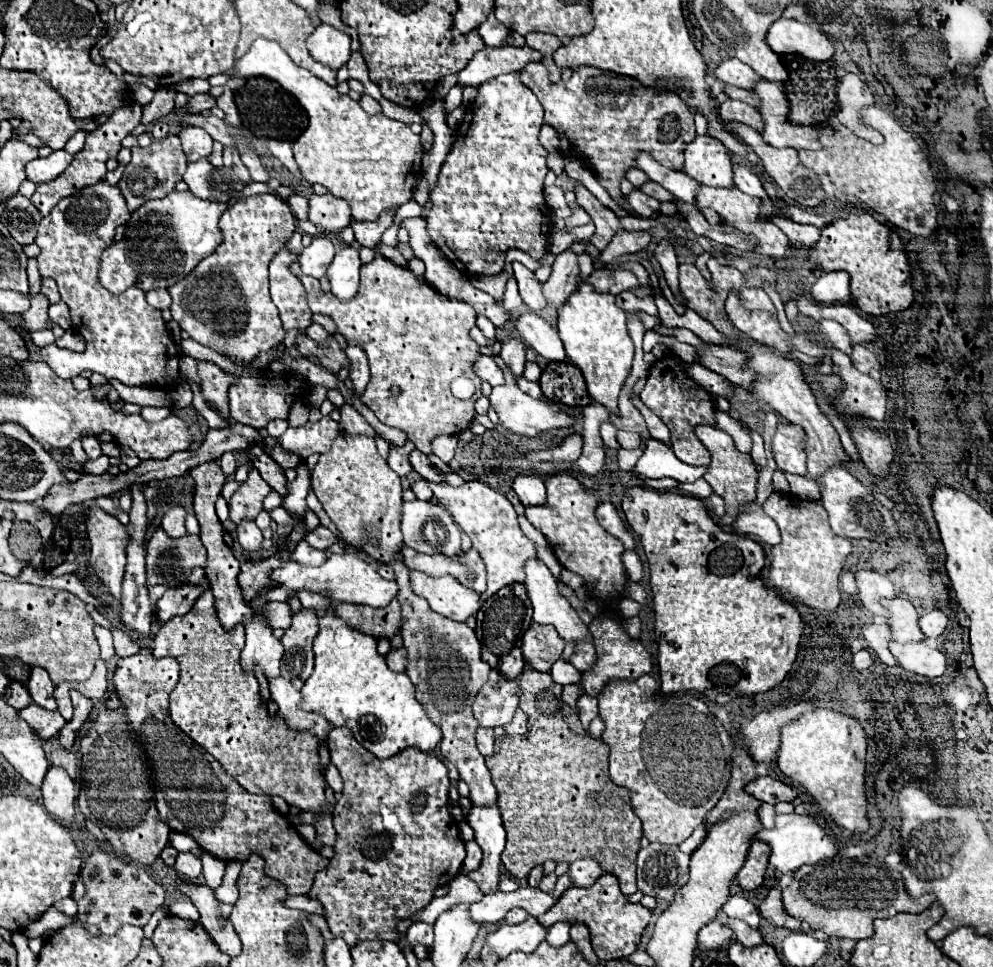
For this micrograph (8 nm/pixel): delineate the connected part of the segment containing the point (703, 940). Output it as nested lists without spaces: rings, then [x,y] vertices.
[[[710,921],[700,933],[698,933],[698,949],[700,951],[710,951],[710,949],[720,949],[728,939],[732,939],[732,931],[722,925],[720,921]]]

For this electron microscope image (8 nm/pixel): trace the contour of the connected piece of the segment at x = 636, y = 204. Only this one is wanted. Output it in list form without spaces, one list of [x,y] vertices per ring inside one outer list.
[[[634,189],[626,195],[626,203],[630,205],[630,209],[640,215],[640,217],[650,217],[654,213],[658,213],[660,203],[648,195],[644,195],[640,189]]]

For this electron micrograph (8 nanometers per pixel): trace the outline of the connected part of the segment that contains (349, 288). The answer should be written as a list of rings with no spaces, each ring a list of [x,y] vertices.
[[[342,247],[336,251],[332,263],[328,265],[326,277],[330,281],[330,293],[340,301],[348,301],[358,291],[358,269],[360,269],[358,251],[350,247]]]

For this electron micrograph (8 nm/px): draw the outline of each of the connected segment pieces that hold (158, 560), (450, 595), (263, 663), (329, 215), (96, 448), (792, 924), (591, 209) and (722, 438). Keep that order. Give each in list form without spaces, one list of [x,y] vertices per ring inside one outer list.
[[[158,527],[150,541],[146,543],[146,587],[154,587],[154,585],[164,585],[166,589],[178,589],[180,585],[188,583],[188,577],[192,573],[194,567],[206,567],[206,549],[200,541],[198,535],[190,535],[186,533],[180,539],[172,539],[168,537],[168,533]]]
[[[410,569],[410,585],[416,595],[424,597],[430,603],[432,611],[438,611],[452,621],[466,621],[480,609],[480,595],[466,589],[450,575],[430,577],[416,569]]]
[[[258,603],[254,609],[254,619],[246,623],[246,647],[240,655],[240,663],[244,671],[254,673],[260,669],[266,679],[274,679],[280,675],[280,659],[284,647],[280,639],[272,635],[272,629],[260,621],[260,609],[264,603]]]
[[[330,193],[308,197],[308,219],[324,233],[338,233],[350,225],[352,215],[344,199],[336,199]]]
[[[84,437],[82,439],[82,445],[84,445],[84,451],[90,459],[96,459],[102,455],[102,449],[100,449],[100,443],[94,439],[94,437]]]
[[[774,887],[768,897],[760,903],[760,913],[764,915],[766,921],[770,921],[772,925],[776,927],[786,927],[790,931],[802,931],[802,921],[798,919],[792,919],[786,911],[784,911],[784,905],[782,905],[782,893],[778,887]]]
[[[576,183],[574,193],[576,193],[576,203],[592,217],[592,221],[596,225],[596,233],[590,237],[590,243],[600,249],[600,243],[610,243],[612,235],[616,231],[620,231],[622,227],[620,227],[616,215],[608,207],[604,207],[582,183]]]
[[[696,425],[694,429],[696,437],[704,443],[704,447],[710,453],[710,465],[708,465],[708,475],[704,475],[704,481],[712,487],[712,491],[724,499],[726,505],[726,515],[734,517],[738,511],[738,505],[742,503],[750,503],[756,495],[756,479],[758,479],[758,471],[754,467],[754,461],[750,455],[744,455],[736,449],[732,437],[712,425]]]

